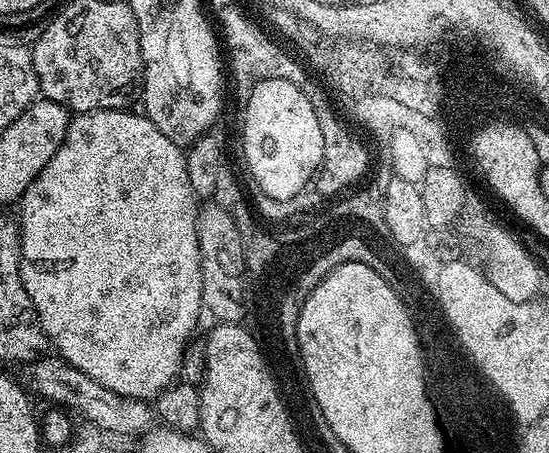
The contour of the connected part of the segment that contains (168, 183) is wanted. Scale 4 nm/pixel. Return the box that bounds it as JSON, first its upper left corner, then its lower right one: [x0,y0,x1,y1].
[18,109,204,402]

